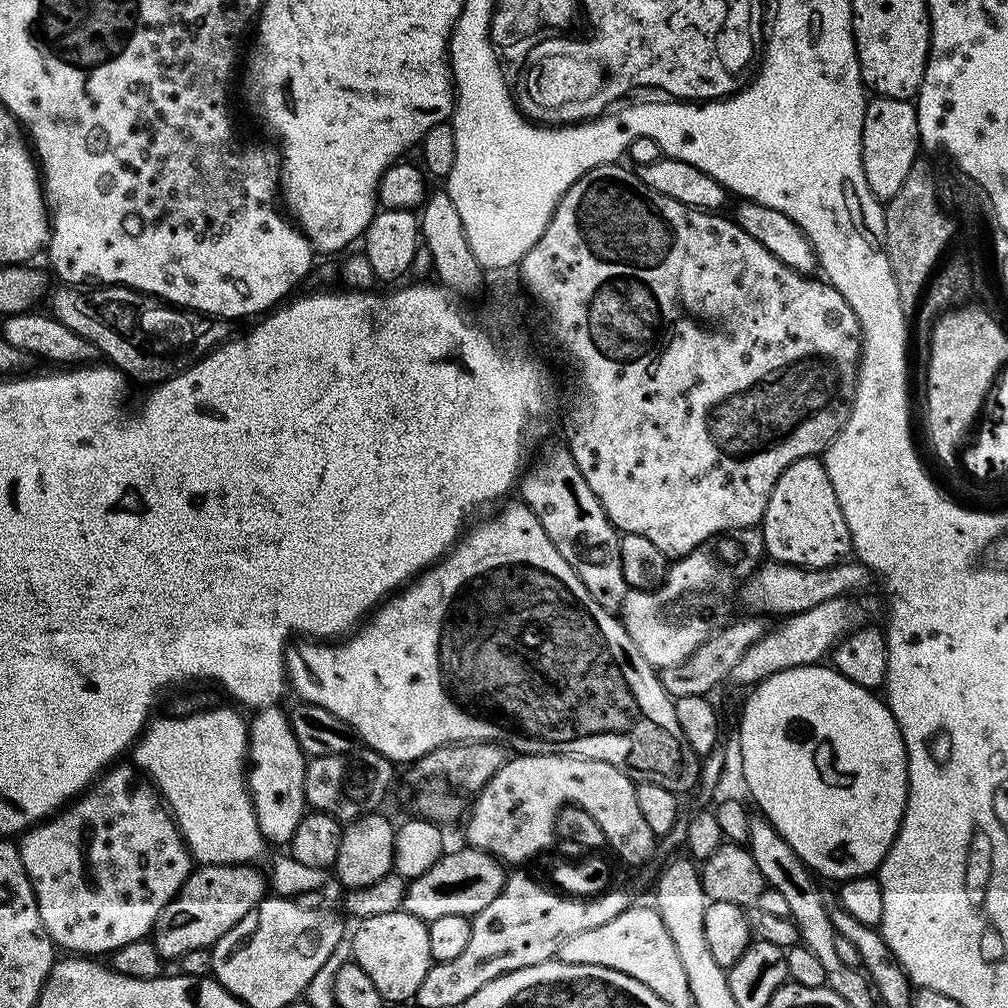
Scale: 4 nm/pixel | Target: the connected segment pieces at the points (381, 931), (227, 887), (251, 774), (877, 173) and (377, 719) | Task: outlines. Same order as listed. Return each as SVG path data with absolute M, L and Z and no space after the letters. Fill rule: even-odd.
M401 910L390 914L374 914L374 918L366 918L355 926L356 933L350 936L352 959L359 968L366 970L366 974L370 974L370 982L374 982L374 990L378 990L381 1001L411 1001L418 986L422 986L422 978L426 978L434 963L430 954L427 923Z
M206 864L197 867L186 878L186 882L181 886L180 892L169 904L164 907L162 914L158 914L156 924L150 933L152 945L158 950L158 954L165 962L179 961L182 954L190 954L190 950L199 948L211 948L213 944L219 942L222 934L226 934L250 910L254 910L265 899L266 876L256 869L252 864Z
M280 706L261 708L251 717L248 726L248 759L246 779L248 794L252 797L258 830L269 845L287 845L292 839L298 822L306 815L304 803L304 769L306 754L294 738L292 721Z
M873 95L864 106L862 122L862 170L866 174L866 186L875 194L876 199L886 202L902 190L902 182L917 167L916 155L922 152L922 125L917 105L912 100L899 100L889 96Z
M517 502L502 509L497 516L481 524L474 524L452 545L452 551L447 552L432 567L425 568L415 580L405 584L399 594L387 597L347 638L339 642L289 643L284 649L284 670L291 691L293 688L303 703L322 706L322 710L338 714L338 718L350 725L367 747L382 754L396 766L408 764L411 760L412 763L418 762L430 750L444 744L461 744L463 740L491 740L507 746L516 754L581 756L598 762L610 762L610 766L622 770L634 782L654 782L677 794L691 793L697 786L701 761L690 742L686 742L682 726L678 726L673 697L664 691L657 669L646 662L646 658L642 658L623 623L613 613L598 606L594 598L590 598L590 590L582 586L582 578L578 578L570 562L566 562L566 558L554 550L554 542L550 542L546 530L542 530L542 522L538 522L527 504Z

